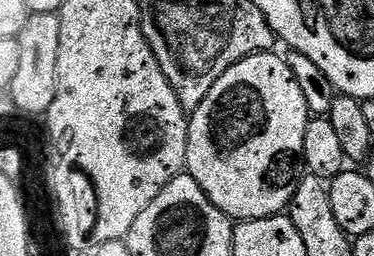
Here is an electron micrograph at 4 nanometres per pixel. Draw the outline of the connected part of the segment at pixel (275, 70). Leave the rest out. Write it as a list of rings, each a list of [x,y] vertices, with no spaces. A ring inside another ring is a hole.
[[[278,52],[249,54],[244,60],[232,64],[232,68],[228,68],[228,72],[224,72],[224,76],[220,76],[220,80],[216,80],[216,84],[212,84],[212,92],[208,92],[208,96],[204,96],[200,108],[196,108],[189,115],[188,121],[190,127],[188,128],[186,170],[196,180],[196,184],[200,184],[200,188],[204,188],[208,200],[212,200],[212,204],[216,204],[216,208],[220,208],[220,212],[224,212],[230,219],[238,222],[251,222],[252,220],[277,218],[289,207],[300,181],[298,169],[301,171],[304,166],[302,149],[312,115],[308,108],[308,100],[304,100],[304,92],[300,92],[300,84],[296,84],[296,76],[281,53],[279,55]]]

